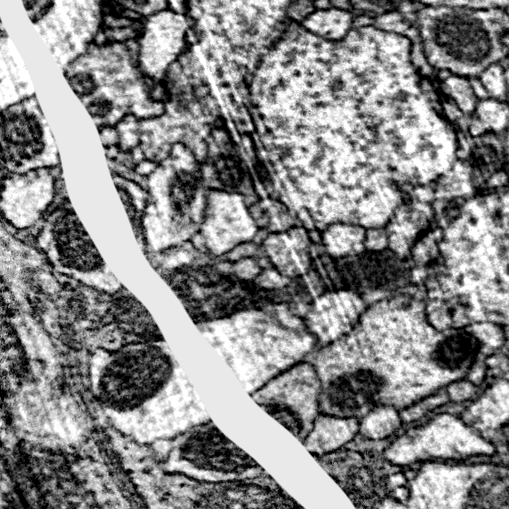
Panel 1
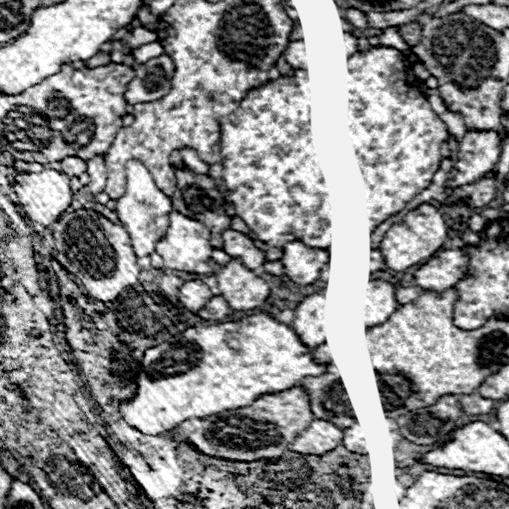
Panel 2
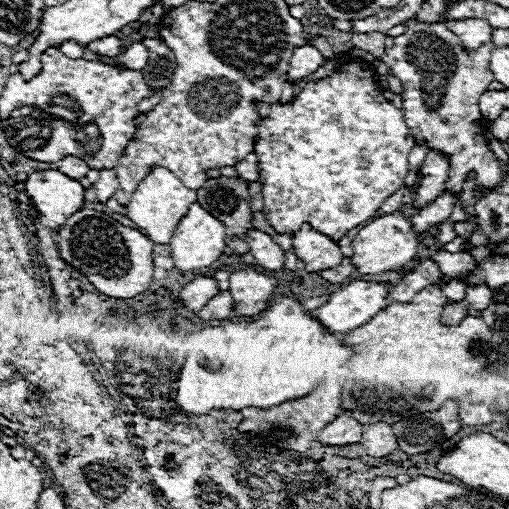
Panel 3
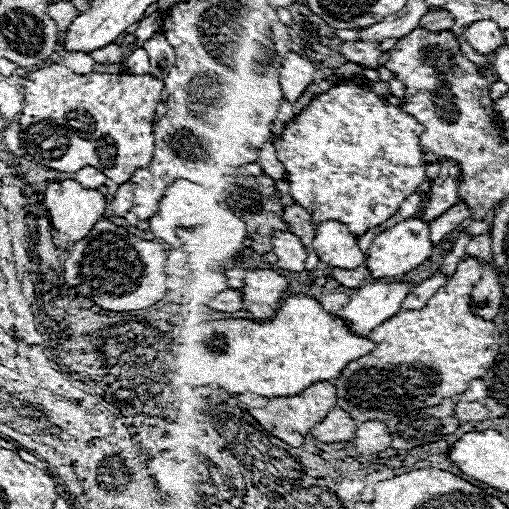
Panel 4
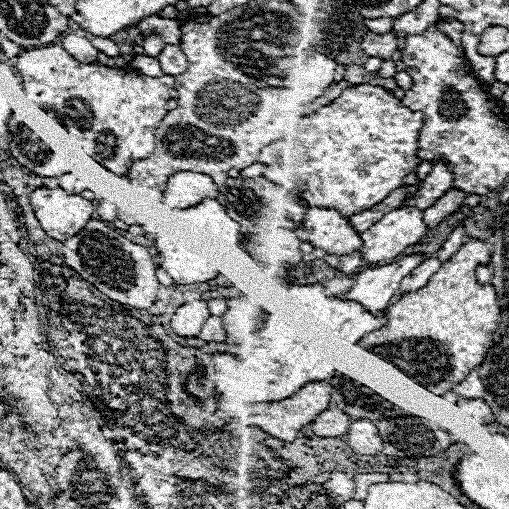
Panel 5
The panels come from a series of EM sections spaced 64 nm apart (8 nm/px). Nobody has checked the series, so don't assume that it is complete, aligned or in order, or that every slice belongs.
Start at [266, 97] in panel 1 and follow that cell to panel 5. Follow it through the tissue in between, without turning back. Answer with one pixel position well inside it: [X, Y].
[351, 154]

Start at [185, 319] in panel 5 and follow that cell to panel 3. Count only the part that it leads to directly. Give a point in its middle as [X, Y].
[198, 293]

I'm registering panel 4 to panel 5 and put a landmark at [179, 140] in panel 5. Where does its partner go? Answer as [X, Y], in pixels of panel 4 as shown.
[179, 149]

